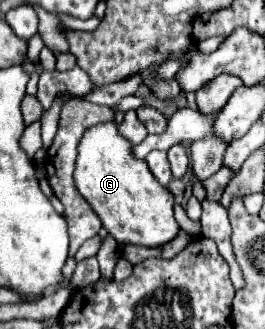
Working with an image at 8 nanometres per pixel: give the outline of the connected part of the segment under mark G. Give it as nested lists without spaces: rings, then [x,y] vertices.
[[[116,122],[96,124],[84,132],[78,144],[74,180],[118,244],[162,246],[178,236],[180,226],[172,216],[174,196],[152,176],[148,164],[134,156],[132,144],[120,136]]]

